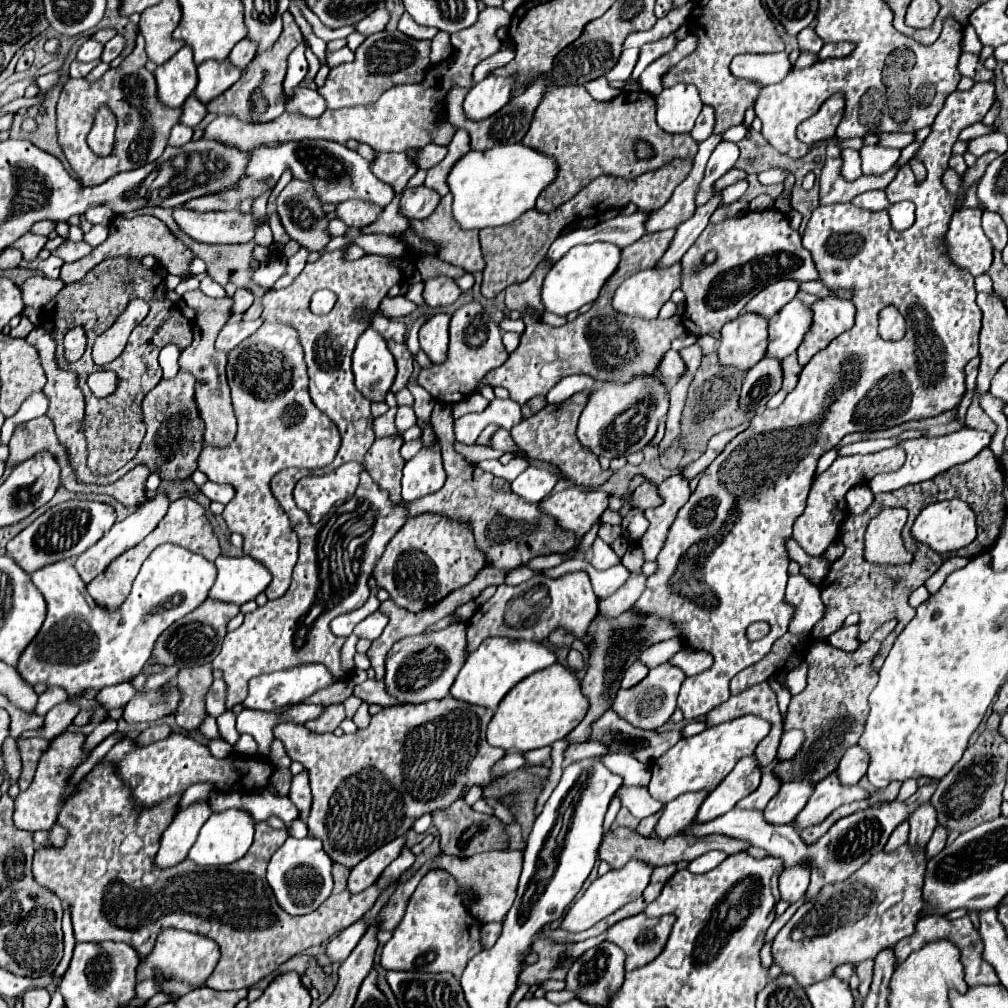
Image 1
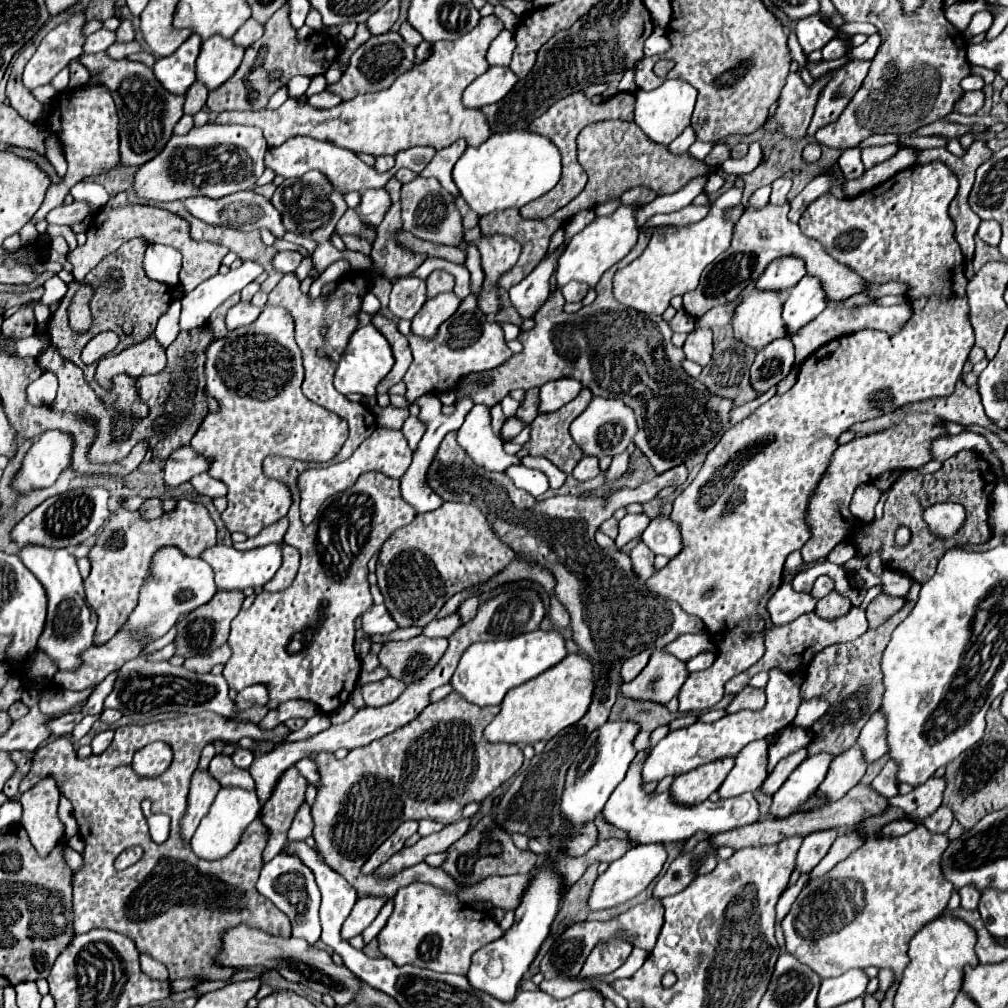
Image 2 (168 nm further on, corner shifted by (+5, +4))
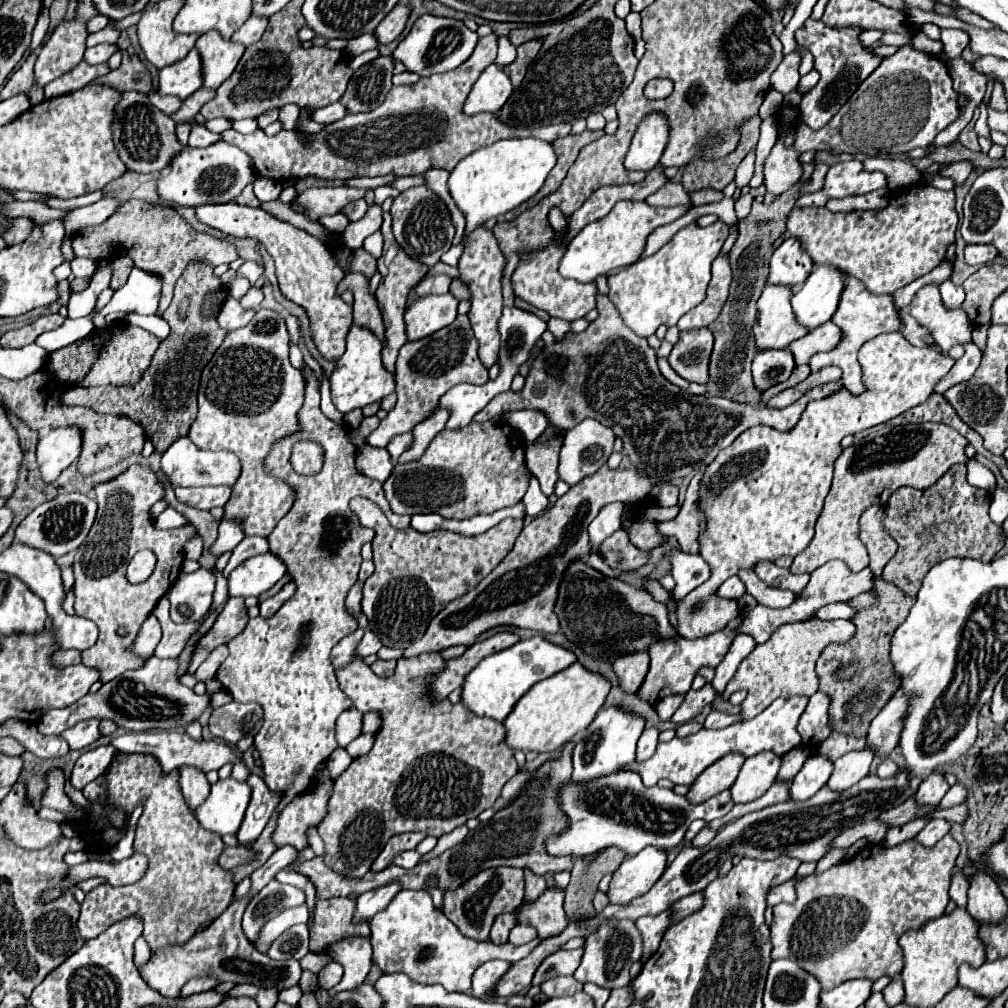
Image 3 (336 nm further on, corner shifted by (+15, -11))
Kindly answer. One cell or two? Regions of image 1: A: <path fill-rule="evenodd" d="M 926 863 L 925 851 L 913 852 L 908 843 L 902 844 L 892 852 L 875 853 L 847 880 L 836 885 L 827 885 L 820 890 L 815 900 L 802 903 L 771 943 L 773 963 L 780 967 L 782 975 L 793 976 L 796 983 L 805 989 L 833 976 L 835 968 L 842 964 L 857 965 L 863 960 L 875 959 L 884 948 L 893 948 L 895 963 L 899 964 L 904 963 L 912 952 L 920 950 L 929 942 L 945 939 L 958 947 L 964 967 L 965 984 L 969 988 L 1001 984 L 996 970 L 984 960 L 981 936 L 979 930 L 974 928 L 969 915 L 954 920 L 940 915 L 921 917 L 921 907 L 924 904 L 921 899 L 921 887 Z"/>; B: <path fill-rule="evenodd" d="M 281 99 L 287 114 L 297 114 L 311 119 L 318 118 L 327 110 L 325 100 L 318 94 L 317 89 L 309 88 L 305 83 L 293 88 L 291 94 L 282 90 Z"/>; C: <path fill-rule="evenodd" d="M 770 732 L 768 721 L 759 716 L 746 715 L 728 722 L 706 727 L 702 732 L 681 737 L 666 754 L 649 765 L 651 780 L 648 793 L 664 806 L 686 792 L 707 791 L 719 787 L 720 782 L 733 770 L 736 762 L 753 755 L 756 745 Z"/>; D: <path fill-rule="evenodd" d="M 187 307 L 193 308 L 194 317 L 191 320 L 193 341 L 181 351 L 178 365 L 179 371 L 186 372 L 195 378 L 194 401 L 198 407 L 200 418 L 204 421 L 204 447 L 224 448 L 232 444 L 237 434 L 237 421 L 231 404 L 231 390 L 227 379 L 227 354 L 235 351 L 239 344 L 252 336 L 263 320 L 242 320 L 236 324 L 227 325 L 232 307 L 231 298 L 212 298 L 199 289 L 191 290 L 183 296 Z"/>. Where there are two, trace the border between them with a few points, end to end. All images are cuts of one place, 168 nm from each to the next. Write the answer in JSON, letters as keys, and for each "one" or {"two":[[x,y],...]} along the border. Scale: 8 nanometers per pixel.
{"A":{"two":[[921,917],[915,923],[913,932],[902,937],[893,948]]},"B":"one","C":"one","D":{"two":[[226,325],[218,332],[214,340],[214,347],[217,350],[222,350],[226,355]]}}

